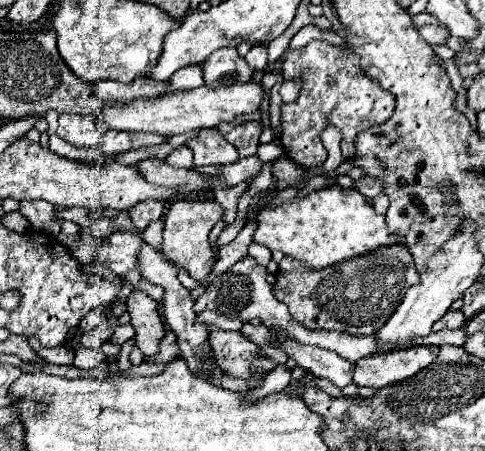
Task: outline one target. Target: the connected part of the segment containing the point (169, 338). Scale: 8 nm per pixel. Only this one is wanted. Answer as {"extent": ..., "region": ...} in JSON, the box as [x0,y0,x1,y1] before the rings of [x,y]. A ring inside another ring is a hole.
{"extent":[153,331,179,365],"region":[[[167,331],[167,333],[165,333],[165,337],[163,337],[163,341],[161,341],[161,349],[159,349],[157,357],[153,357],[155,363],[167,365],[173,357],[177,357],[177,349],[179,349],[179,347],[177,347],[175,339],[177,339],[177,335],[175,335],[173,331]]]}

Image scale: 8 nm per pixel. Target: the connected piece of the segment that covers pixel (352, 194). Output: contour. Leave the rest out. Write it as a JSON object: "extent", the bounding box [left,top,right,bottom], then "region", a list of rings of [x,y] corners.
{"extent":[255,185,403,269],"region":[[[339,185],[311,191],[305,197],[295,197],[279,205],[265,203],[255,213],[255,221],[255,243],[269,247],[269,251],[281,251],[289,257],[307,261],[315,269],[369,253],[381,245],[403,243],[403,235],[391,233],[385,215],[377,215],[371,203],[361,197],[361,193],[355,189],[343,189]]]}

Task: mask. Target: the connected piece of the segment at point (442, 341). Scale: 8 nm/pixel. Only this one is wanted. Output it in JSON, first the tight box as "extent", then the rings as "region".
{"extent":[417,329,467,347],"region":[[[443,329],[439,333],[431,333],[425,339],[417,339],[417,345],[437,345],[437,347],[441,347],[441,345],[455,345],[455,347],[461,347],[465,341],[467,341],[467,337],[465,337],[463,329],[457,329],[457,331]]]}

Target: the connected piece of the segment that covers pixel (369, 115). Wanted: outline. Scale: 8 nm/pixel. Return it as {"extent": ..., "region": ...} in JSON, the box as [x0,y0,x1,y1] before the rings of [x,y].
{"extent":[281,41,395,167],"region":[[[311,41],[301,49],[287,49],[283,57],[283,77],[299,77],[303,89],[295,103],[283,105],[281,143],[285,153],[299,167],[315,167],[327,159],[327,149],[321,143],[321,131],[327,125],[343,133],[343,159],[353,159],[353,141],[357,133],[387,121],[395,109],[393,93],[383,91],[377,81],[361,71],[359,57],[351,49],[341,49],[327,41]]]}

